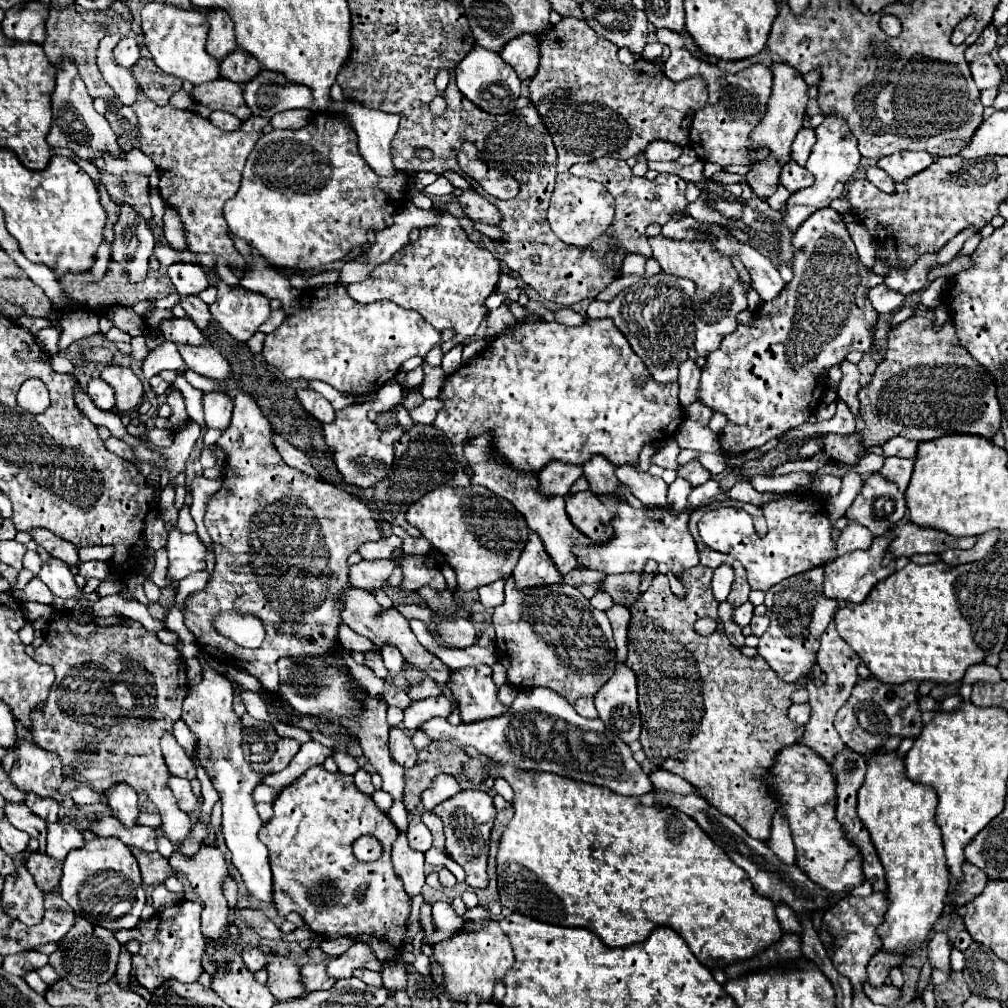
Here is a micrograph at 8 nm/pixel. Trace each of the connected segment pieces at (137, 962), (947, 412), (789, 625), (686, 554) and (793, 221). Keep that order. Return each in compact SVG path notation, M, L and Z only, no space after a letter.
M182 900L176 906L166 908L158 916L154 914L152 918L142 920L134 930L119 930L114 933L120 943L132 939L140 942L140 950L132 954L132 970L130 970L130 976L136 978L138 986L146 988L148 992L156 992L156 988L168 984L170 980L188 984L200 978L202 974L200 956L204 952L204 938L200 932L200 912L202 906L198 902Z
M912 316L888 332L888 358L878 364L870 386L858 392L858 400L862 404L860 414L866 422L866 448L874 444L882 446L888 438L896 434L902 434L904 438L916 442L936 440L946 434L976 434L986 440L992 440L992 436L1000 430L1002 422L1002 410L996 398L994 378L976 360L972 362L968 350L960 346L952 320L938 326L926 316Z
M814 568L810 572L792 576L766 592L766 616L770 618L770 626L760 636L756 650L758 656L762 656L784 682L796 682L812 672L816 652L820 648L820 636L834 618L836 602L822 594L822 582L824 570Z
M620 502L618 514L612 520L614 538L606 544L590 544L584 548L576 548L578 560L588 570L598 570L604 574L624 574L638 572L646 566L646 560L664 562L672 574L680 574L682 570L690 570L700 564L698 548L694 538L688 532L688 514L676 514L668 508L640 508L634 510L630 504Z
M828 114L824 116L824 122L820 126L816 126L816 144L812 148L812 154L808 158L808 164L806 168L814 174L816 182L806 188L806 190L800 190L796 194L790 196L788 204L786 204L786 212L782 212L784 216L784 222L786 226L796 232L796 228L816 210L820 208L826 208L830 206L830 202L834 198L840 198L844 194L844 186L848 182L848 178L856 172L858 168L858 162L860 162L860 152L858 152L858 146L856 146L856 140L852 138L852 132L848 130L848 124L844 122L844 118L840 116L834 116L834 114Z

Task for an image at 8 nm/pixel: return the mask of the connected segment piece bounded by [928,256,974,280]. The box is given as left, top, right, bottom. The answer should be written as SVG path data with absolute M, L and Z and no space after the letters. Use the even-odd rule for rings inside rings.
M964 256L964 258L954 258L952 262L948 262L946 266L938 266L938 268L932 268L930 272L928 272L928 278L938 278L938 276L956 276L956 274L960 274L962 270L968 270L968 268L972 268L972 258L970 256Z

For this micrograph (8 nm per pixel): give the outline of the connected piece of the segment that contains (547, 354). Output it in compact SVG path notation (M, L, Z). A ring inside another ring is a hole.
M610 318L586 320L576 328L558 322L518 324L512 332L492 340L474 362L462 364L446 376L438 398L444 406L432 426L450 438L464 468L468 468L462 452L464 444L480 434L490 434L492 448L504 462L520 472L536 474L552 460L582 466L596 454L614 466L638 464L640 450L650 442L672 438L684 418L684 408L678 400L678 382L660 386Z

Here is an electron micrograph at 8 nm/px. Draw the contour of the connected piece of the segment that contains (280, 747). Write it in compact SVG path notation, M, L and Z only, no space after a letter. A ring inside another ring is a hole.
M280 738L278 744L276 744L276 752L274 752L272 760L266 762L266 764L252 764L252 766L254 768L268 768L270 772L272 770L280 772L280 770L284 770L290 764L290 760L298 752L298 748L300 748L298 740L294 740L294 738Z

